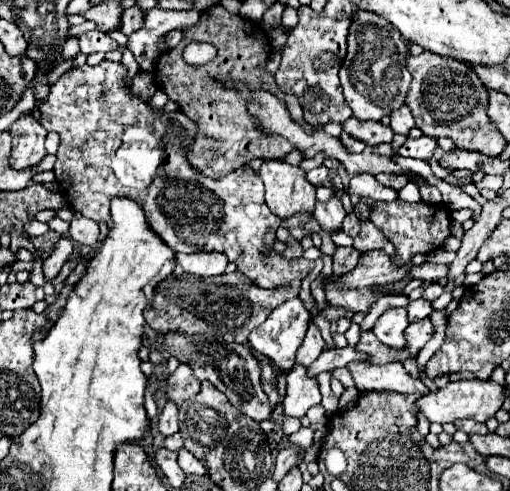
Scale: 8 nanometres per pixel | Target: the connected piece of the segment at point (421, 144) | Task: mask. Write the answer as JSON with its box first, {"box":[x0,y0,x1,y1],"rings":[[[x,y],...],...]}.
{"box":[399,135,437,159],"rings":[[[421,135],[419,139],[407,139],[405,145],[399,149],[401,155],[405,157],[413,157],[413,159],[431,159],[433,153],[437,149],[437,139],[435,137],[427,137],[427,135]]]}

